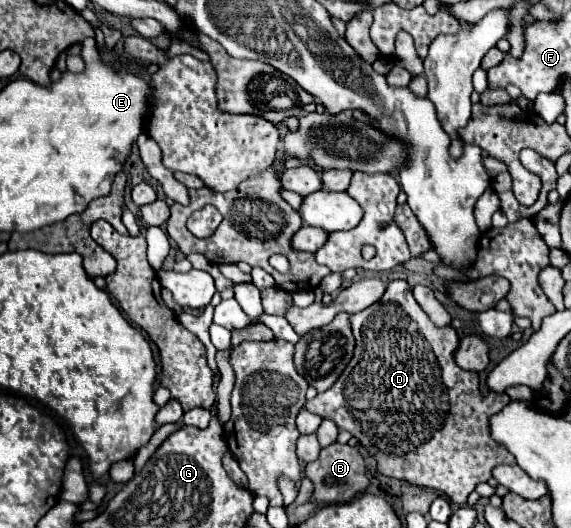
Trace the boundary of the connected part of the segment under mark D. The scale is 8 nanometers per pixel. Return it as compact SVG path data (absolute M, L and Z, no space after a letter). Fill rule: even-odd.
M392 280L392 282L388 282L386 292L382 294L382 298L376 304L372 304L370 308L366 308L366 310L362 310L358 314L352 314L350 316L350 324L352 324L352 334L354 334L354 340L356 340L356 348L354 348L354 356L352 356L350 364L346 366L346 370L340 374L340 378L334 382L334 386L328 392L322 392L316 398L306 402L306 410L314 412L314 414L318 414L322 418L330 418L340 430L348 430L368 450L368 454L376 458L376 462L378 462L376 468L378 468L380 474L390 476L390 478L398 478L398 480L406 480L406 482L416 484L416 486L442 490L454 504L456 502L466 504L466 498L474 490L474 486L478 482L488 482L490 480L490 472L492 472L494 466L498 466L498 464L510 464L510 466L516 464L514 456L510 456L510 452L506 448L502 448L500 444L490 440L490 432L488 432L490 416L500 412L510 402L510 398L506 394L496 394L496 392L488 392L488 398L482 396L482 392L480 392L480 378L474 372L466 372L466 370L462 370L462 368L458 368L454 364L452 352L454 352L454 348L458 348L458 334L450 326L438 328L438 326L434 326L430 322L430 318L424 314L424 310L414 300L412 288L408 286L406 280Z

